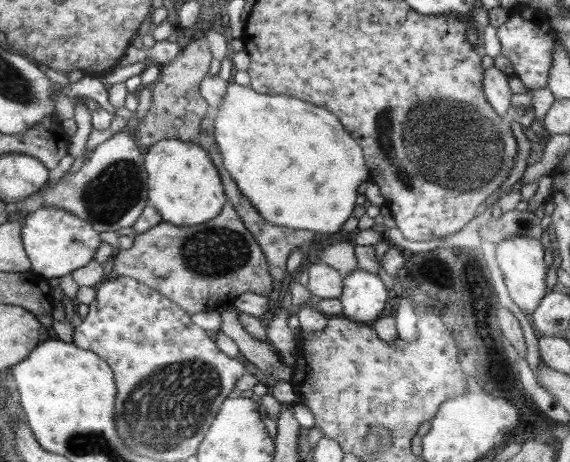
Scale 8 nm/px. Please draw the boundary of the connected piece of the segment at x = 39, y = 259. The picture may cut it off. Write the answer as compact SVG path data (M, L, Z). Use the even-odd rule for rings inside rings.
M43 206L29 212L22 223L21 239L31 270L47 280L63 277L87 265L94 259L100 244L99 232L90 223L55 206Z

